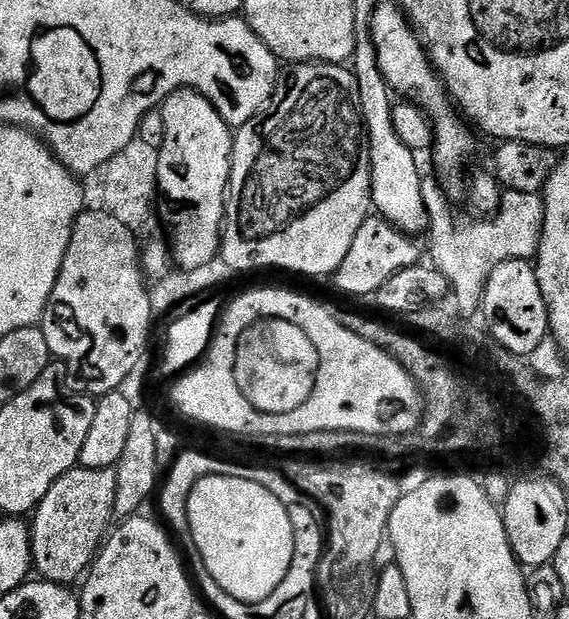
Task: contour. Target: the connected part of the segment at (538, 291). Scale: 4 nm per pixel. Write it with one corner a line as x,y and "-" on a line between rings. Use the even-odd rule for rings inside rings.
506,260
490,272
490,280
484,289
482,322
492,333
489,334
491,341
521,356
532,354
534,348
549,337
546,300
542,296
542,288
538,288
536,268
531,261

